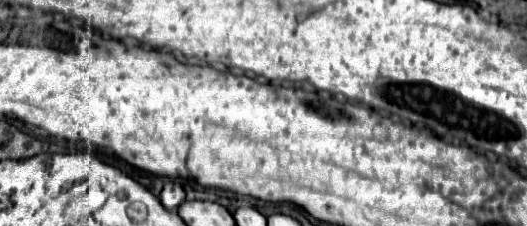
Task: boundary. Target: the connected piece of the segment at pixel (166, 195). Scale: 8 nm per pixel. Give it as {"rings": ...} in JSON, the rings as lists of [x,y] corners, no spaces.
{"rings":[[[168,181],[164,183],[164,189],[160,193],[160,201],[166,209],[176,209],[182,201],[184,201],[184,189],[180,183],[174,183],[174,181]]]}

